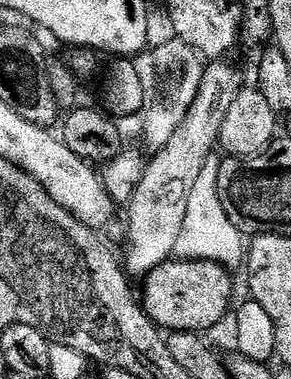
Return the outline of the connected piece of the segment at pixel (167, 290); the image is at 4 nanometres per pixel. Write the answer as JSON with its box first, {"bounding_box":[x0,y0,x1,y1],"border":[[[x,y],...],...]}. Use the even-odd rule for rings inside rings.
{"bounding_box":[143,261,233,334],"border":[[[164,261],[143,278],[145,313],[162,330],[204,334],[205,329],[230,316],[229,304],[233,301],[232,275],[228,268],[215,261]]]}

